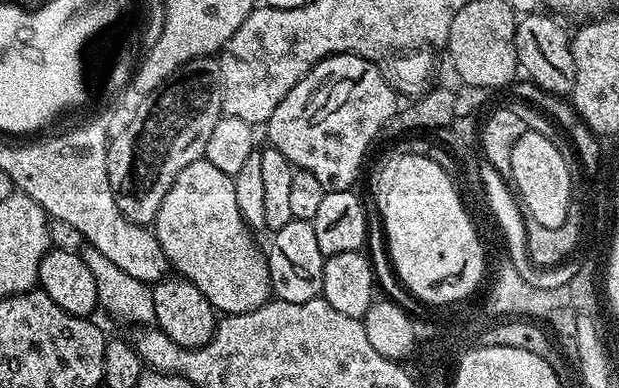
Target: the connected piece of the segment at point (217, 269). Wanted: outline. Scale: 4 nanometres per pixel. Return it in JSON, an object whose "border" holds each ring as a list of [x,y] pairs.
{"border":[[[196,159],[187,165],[187,169],[183,169],[183,173],[179,173],[179,177],[175,177],[175,185],[167,189],[167,197],[163,197],[163,205],[159,205],[155,220],[155,234],[163,253],[169,259],[170,268],[180,278],[194,283],[213,310],[225,315],[254,311],[256,307],[269,302],[273,289],[269,260],[266,252],[257,248],[257,243],[253,240],[254,232],[240,215],[233,181],[234,176],[223,173],[223,169],[215,169],[209,159]]]}

